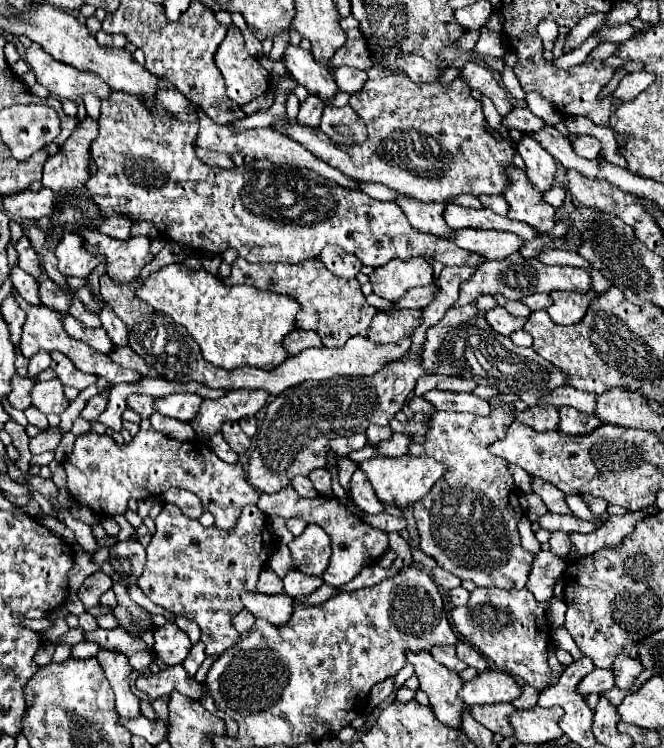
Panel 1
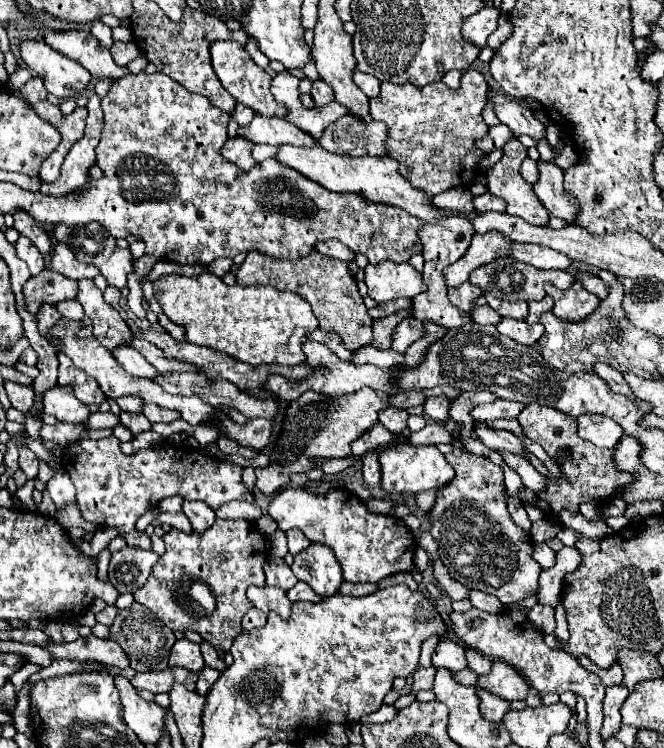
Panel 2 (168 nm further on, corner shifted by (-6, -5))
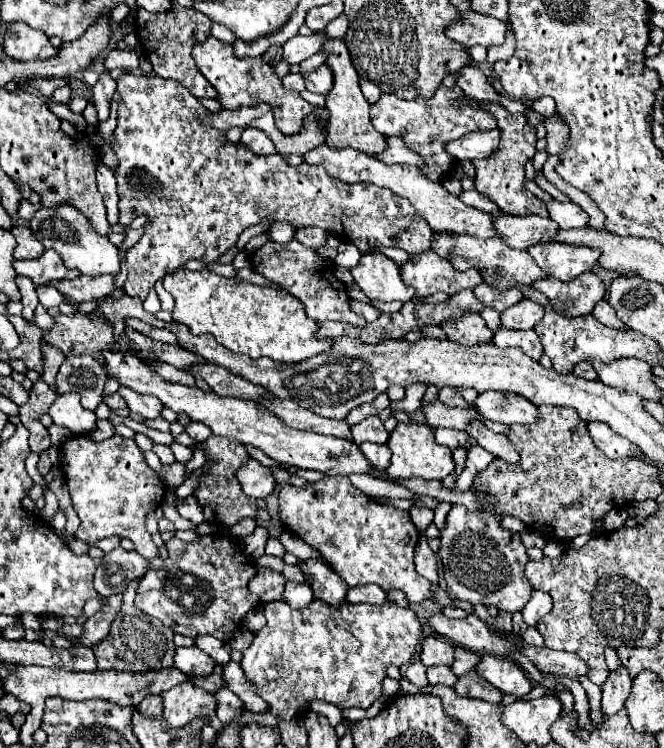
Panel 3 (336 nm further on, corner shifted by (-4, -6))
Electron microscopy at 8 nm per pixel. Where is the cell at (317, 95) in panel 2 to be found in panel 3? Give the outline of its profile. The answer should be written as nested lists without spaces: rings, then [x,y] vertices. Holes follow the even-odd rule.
[[[322,64],[316,72],[308,74],[306,76],[306,88],[310,92],[316,92],[316,94],[328,94],[328,90],[332,88],[332,72],[326,64]]]

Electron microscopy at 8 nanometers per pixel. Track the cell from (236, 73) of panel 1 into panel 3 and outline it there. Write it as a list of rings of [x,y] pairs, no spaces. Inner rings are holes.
[[[208,36],[206,42],[198,42],[192,50],[192,56],[196,60],[198,70],[218,90],[216,100],[230,110],[236,110],[240,106],[258,106],[258,104],[266,102],[272,106],[274,118],[276,118],[276,128],[282,134],[296,134],[302,128],[304,116],[308,116],[312,112],[322,120],[322,124],[326,124],[326,120],[328,120],[326,108],[314,108],[306,100],[302,100],[298,92],[284,90],[280,78],[274,76],[272,66],[264,64],[260,56],[258,58],[236,58],[232,52],[232,46],[214,36]]]

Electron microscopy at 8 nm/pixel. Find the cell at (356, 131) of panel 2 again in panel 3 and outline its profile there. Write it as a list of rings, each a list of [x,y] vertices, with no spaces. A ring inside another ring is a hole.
[[[386,136],[386,140],[388,140],[388,150],[384,150],[384,154],[376,154],[376,158],[380,158],[384,164],[408,164],[408,166],[424,164],[424,160],[412,150],[408,150],[400,138]]]

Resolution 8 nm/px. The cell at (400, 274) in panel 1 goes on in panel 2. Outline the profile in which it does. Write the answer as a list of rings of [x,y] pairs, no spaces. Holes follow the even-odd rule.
[[[380,261],[378,265],[368,263],[364,269],[364,283],[368,285],[368,297],[376,303],[386,303],[396,297],[414,299],[426,289],[422,275],[410,263]]]

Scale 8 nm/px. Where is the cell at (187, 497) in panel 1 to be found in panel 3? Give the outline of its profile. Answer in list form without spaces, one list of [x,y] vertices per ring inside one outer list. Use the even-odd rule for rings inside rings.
[[[188,496],[186,500],[178,500],[178,512],[180,512],[186,520],[190,520],[190,522],[194,522],[194,524],[206,522],[204,512],[202,512],[200,504],[196,504],[196,498],[194,498],[194,496]]]

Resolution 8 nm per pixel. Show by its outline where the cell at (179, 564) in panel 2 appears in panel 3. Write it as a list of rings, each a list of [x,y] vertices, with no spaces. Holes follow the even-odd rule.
[[[204,534],[194,542],[184,542],[173,537],[166,542],[166,550],[168,558],[164,560],[164,566],[158,570],[148,570],[140,580],[134,604],[144,614],[164,622],[164,626],[168,626],[176,634],[184,634],[190,638],[210,634],[224,642],[232,640],[232,634],[240,626],[246,612],[258,606],[258,598],[248,592],[248,582],[256,576],[256,566],[242,552],[240,542],[222,534]]]

